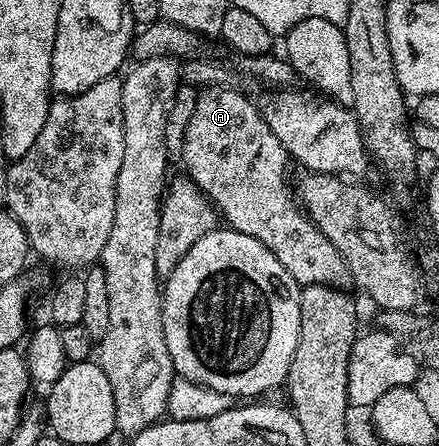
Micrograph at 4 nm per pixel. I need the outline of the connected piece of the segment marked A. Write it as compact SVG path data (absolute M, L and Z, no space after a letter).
M215 85L203 88L199 92L196 112L192 114L192 120L188 122L188 131L184 135L184 151L180 161L181 164L186 164L185 172L196 183L196 187L200 187L202 194L210 199L221 220L237 233L252 235L252 239L264 243L264 247L268 247L268 251L272 251L272 255L280 259L284 271L288 271L288 275L296 279L299 287L345 286L348 274L344 259L298 204L292 181L286 178L286 149L280 143L280 139L272 135L268 123L262 117L261 108L257 104L253 105L244 94L230 88L226 85Z

